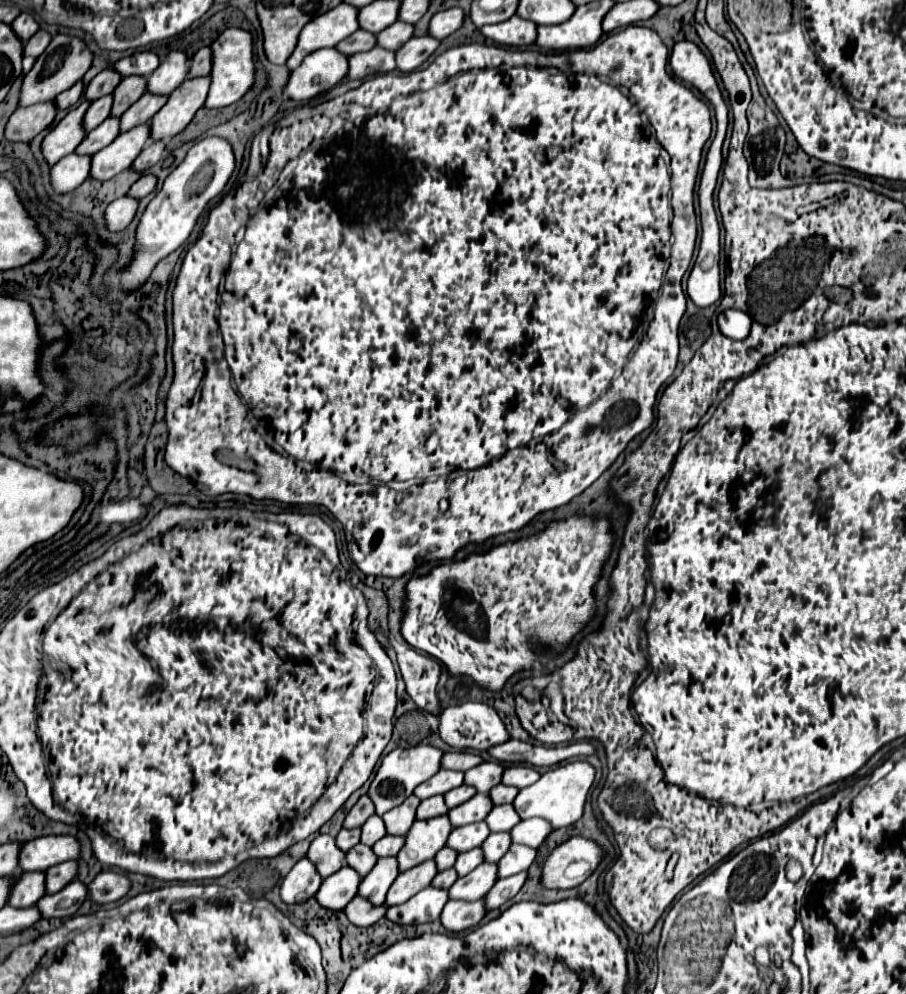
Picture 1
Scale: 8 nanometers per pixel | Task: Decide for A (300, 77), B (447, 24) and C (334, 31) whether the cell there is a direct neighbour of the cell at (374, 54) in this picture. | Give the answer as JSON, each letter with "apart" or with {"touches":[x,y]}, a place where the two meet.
{"A":{"touches":[347,68]},"B":"apart","C":"apart"}

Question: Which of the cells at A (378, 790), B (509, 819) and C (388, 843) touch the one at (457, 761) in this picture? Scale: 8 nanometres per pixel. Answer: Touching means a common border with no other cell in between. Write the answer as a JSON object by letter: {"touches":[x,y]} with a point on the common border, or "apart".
{"A":{"touches":[440,760]},"B":"apart","C":"apart"}

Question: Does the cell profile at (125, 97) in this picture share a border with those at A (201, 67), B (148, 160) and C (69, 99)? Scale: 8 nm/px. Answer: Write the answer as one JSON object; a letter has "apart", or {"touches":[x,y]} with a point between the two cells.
{"A":"apart","B":"apart","C":"apart"}

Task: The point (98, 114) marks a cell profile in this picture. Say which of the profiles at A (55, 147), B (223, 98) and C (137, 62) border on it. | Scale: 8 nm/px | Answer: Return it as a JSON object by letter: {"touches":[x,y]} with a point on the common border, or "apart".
{"A":{"touches":[83,117]},"B":"apart","C":"apart"}

